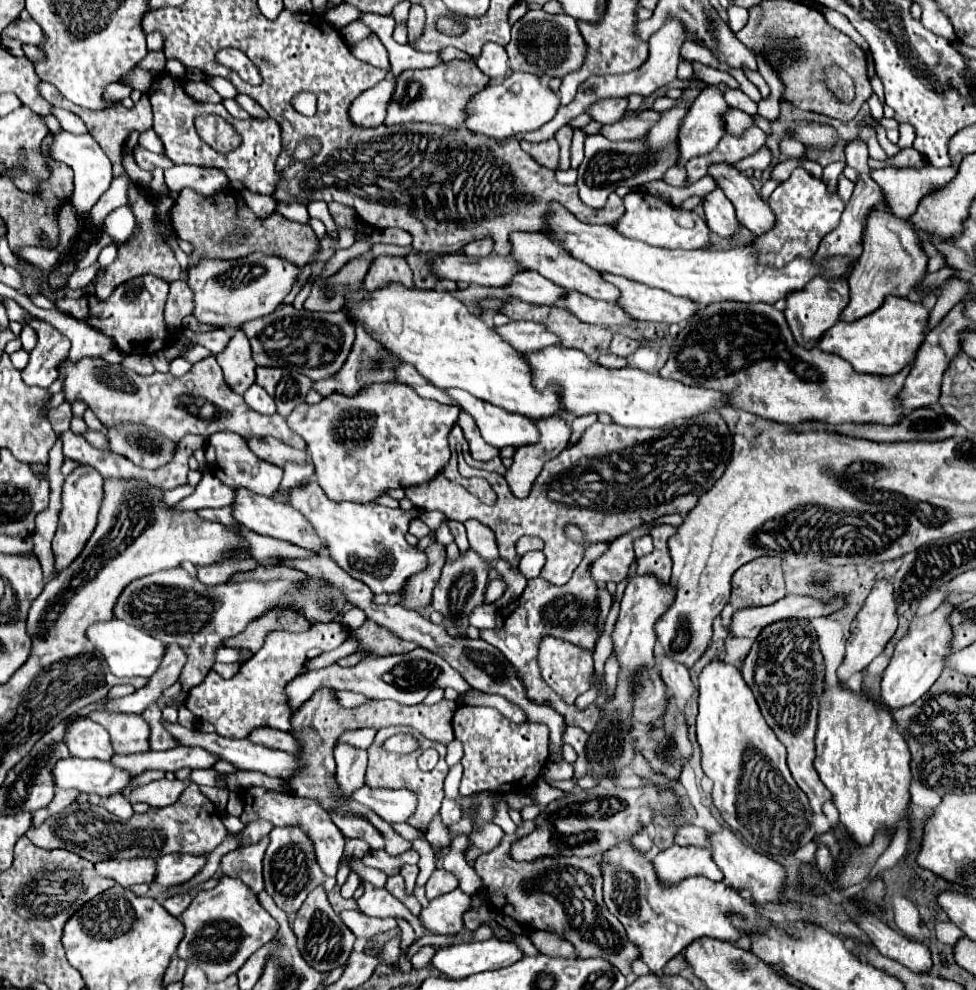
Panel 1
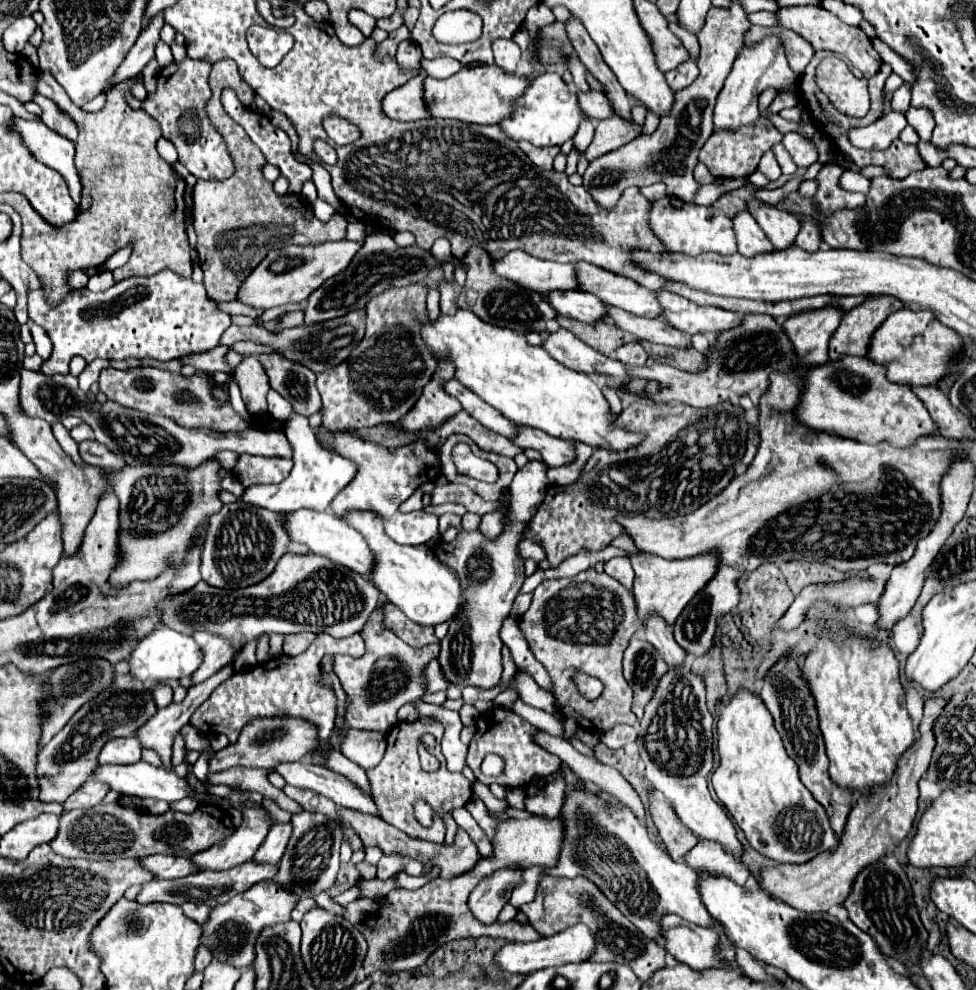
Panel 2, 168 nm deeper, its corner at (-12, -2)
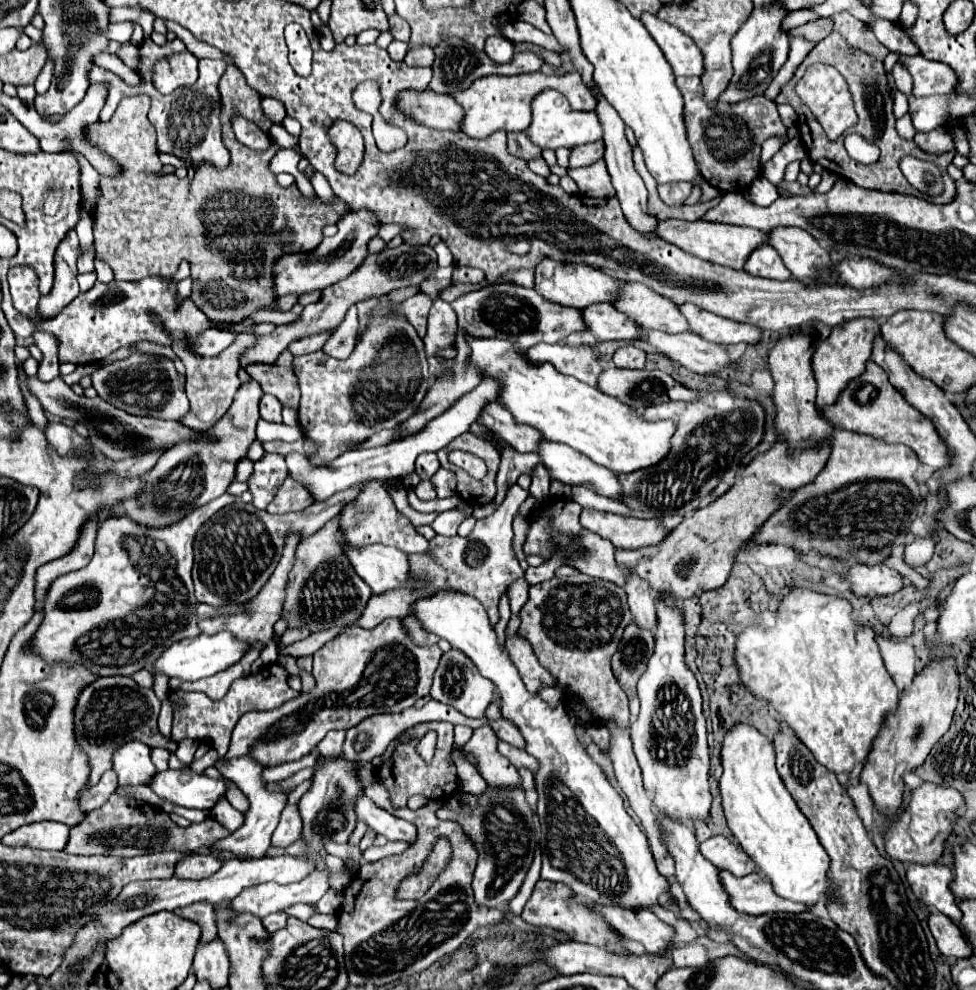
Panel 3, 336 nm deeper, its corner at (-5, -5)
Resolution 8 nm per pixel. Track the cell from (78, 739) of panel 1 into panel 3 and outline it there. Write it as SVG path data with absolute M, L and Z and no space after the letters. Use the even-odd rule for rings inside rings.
M129 741L113 755L113 771L119 775L119 785L149 785L155 775L151 763L151 747L139 741Z

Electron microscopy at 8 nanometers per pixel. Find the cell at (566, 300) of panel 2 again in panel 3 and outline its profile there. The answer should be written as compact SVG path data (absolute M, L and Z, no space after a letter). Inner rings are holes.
M607 303L591 305L583 309L583 317L585 317L587 329L595 335L597 341L607 341L607 339L617 339L617 341L641 339L643 341L643 327L639 327L625 313L617 311L613 305L607 305Z

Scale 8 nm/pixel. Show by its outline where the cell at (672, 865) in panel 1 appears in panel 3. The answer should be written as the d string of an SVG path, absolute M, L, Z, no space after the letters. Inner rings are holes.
M723 835L711 837L701 843L701 853L719 869L727 869L737 877L743 877L747 873L753 873L755 861L739 847L735 841L729 841Z

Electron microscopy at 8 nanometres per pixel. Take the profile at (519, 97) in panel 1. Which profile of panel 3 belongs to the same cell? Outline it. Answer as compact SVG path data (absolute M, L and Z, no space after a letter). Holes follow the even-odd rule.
M547 89L547 91L539 93L533 99L531 107L533 107L533 123L525 133L541 149L543 147L549 147L549 149L569 147L571 149L575 145L583 145L583 143L589 143L589 141L603 139L603 127L599 123L599 117L595 115L595 111L575 111L575 109L571 109L567 99L555 89Z

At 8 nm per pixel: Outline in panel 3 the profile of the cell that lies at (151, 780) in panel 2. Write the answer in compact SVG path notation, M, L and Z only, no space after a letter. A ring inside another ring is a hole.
M191 769L157 773L149 785L159 797L169 799L189 809L213 809L221 797L227 795L225 779L211 779L207 775L193 773Z

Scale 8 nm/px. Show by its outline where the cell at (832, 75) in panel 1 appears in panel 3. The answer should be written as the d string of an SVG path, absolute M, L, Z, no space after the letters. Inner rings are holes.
M837 33L825 37L823 41L817 43L817 47L815 47L815 49L805 57L805 61L797 67L793 79L791 79L785 87L781 87L781 93L779 93L779 97L777 97L779 101L775 99L775 103L789 103L789 105L795 109L796 113L797 111L801 113L801 115L797 113L797 123L801 130L803 130L803 133L809 133L809 127L805 125L805 117L803 117L805 104L803 104L800 97L795 93L795 83L799 81L799 77L803 77L807 65L813 65L813 63L831 65L831 67L835 67L835 69L845 77L845 81L847 81L847 85L849 85L849 91L851 91L851 99L853 99L855 113L857 113L857 117L859 117L857 125L851 128L851 131L853 133L859 133L859 135L863 135L863 137L867 137L867 139L871 139L871 143L875 143L875 145L879 147L879 151L881 151L879 159L877 159L875 163L863 165L863 163L857 163L857 161L853 161L853 159L849 157L844 147L846 133L839 137L839 139L843 139L841 149L817 149L817 147L821 147L821 143L813 143L813 141L811 141L811 133L810 135L800 135L801 140L808 149L809 159L811 159L813 163L819 163L823 169L833 171L833 173L837 173L839 177L845 177L845 179L849 179L849 181L853 181L855 185L865 187L865 189L887 191L887 193L903 193L903 195L915 195L915 197L925 198L925 194L917 191L917 189L913 189L913 187L907 183L907 179L901 175L901 171L899 171L899 167L897 167L897 165L899 165L899 159L901 159L903 155L913 155L913 157L919 157L919 159L923 159L923 161L933 161L933 163L937 163L939 169L941 169L941 173L943 173L944 191L940 196L934 197L934 203L947 204L955 199L955 181L947 173L947 168L949 167L949 163L953 161L955 151L947 151L947 153L941 153L941 155L931 155L931 153L921 151L913 141L901 139L901 137L897 135L897 131L895 131L893 97L891 97L891 91L889 91L889 85L887 85L887 73L885 73L883 63L877 61L877 59L873 59L871 55L863 55L863 51L851 51L851 47L847 47L847 41L845 41L841 35L837 35Z

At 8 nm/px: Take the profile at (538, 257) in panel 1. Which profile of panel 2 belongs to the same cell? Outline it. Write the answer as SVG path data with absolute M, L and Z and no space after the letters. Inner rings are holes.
M578 262L574 268L578 270L578 288L582 292L598 296L604 304L612 304L646 318L656 318L662 314L662 308L654 294L642 288L638 282L626 276L618 276L610 270L602 270L588 262Z

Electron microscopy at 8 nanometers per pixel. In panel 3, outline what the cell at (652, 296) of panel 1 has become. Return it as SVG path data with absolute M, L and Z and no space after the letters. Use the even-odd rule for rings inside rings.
M691 303L681 305L679 311L687 317L691 331L707 341L723 343L723 345L735 345L735 343L757 345L763 339L761 329L719 317L719 315L699 309L697 305L691 305Z

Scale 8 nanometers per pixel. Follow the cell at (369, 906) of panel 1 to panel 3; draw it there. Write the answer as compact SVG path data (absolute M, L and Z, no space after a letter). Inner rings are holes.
M311 915L311 919L307 919L307 923L317 929L333 931L337 927L337 915Z

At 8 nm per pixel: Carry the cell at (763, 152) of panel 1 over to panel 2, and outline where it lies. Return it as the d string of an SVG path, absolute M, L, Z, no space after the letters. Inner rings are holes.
M776 144L776 146L772 148L772 152L774 152L774 156L776 156L776 160L778 160L778 164L780 164L780 168L782 168L784 174L792 174L792 172L796 170L796 164L792 162L790 154L784 150L782 144Z

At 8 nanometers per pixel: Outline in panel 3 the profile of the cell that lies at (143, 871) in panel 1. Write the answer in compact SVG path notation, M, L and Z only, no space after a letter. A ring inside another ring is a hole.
M191 855L187 859L181 859L175 867L175 877L181 879L207 879L219 867L223 865L223 859L217 857L205 857L205 855Z

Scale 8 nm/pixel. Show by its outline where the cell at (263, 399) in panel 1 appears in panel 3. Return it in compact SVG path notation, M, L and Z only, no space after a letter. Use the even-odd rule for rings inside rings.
M263 395L259 403L261 419L271 421L271 423L281 423L281 403L273 395Z

